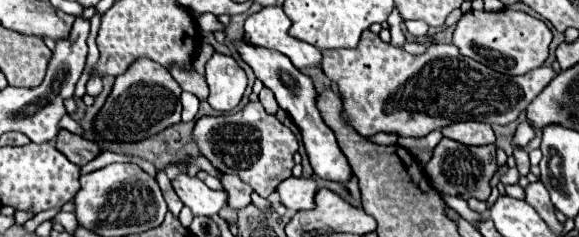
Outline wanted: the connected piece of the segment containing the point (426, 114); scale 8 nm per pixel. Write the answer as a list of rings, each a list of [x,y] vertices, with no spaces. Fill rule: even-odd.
[[[362,32],[356,48],[322,50],[322,70],[340,88],[344,102],[344,118],[362,134],[374,136],[376,132],[394,132],[398,136],[426,136],[432,130],[440,130],[448,124],[462,120],[476,120],[488,124],[510,124],[522,110],[546,88],[556,72],[550,66],[540,66],[524,76],[508,76],[490,70],[488,66],[466,58],[454,44],[430,44],[420,56],[412,56],[392,44],[386,44],[378,34]]]

